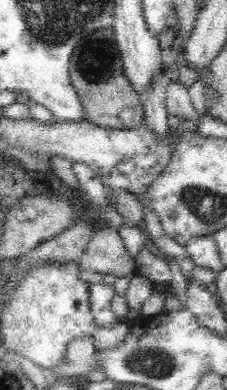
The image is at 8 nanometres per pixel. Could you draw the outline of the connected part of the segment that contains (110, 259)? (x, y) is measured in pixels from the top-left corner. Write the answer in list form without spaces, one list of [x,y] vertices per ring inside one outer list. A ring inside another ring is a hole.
[[[116,228],[96,232],[80,256],[80,266],[84,272],[112,274],[116,278],[136,276],[136,260],[130,258]]]

